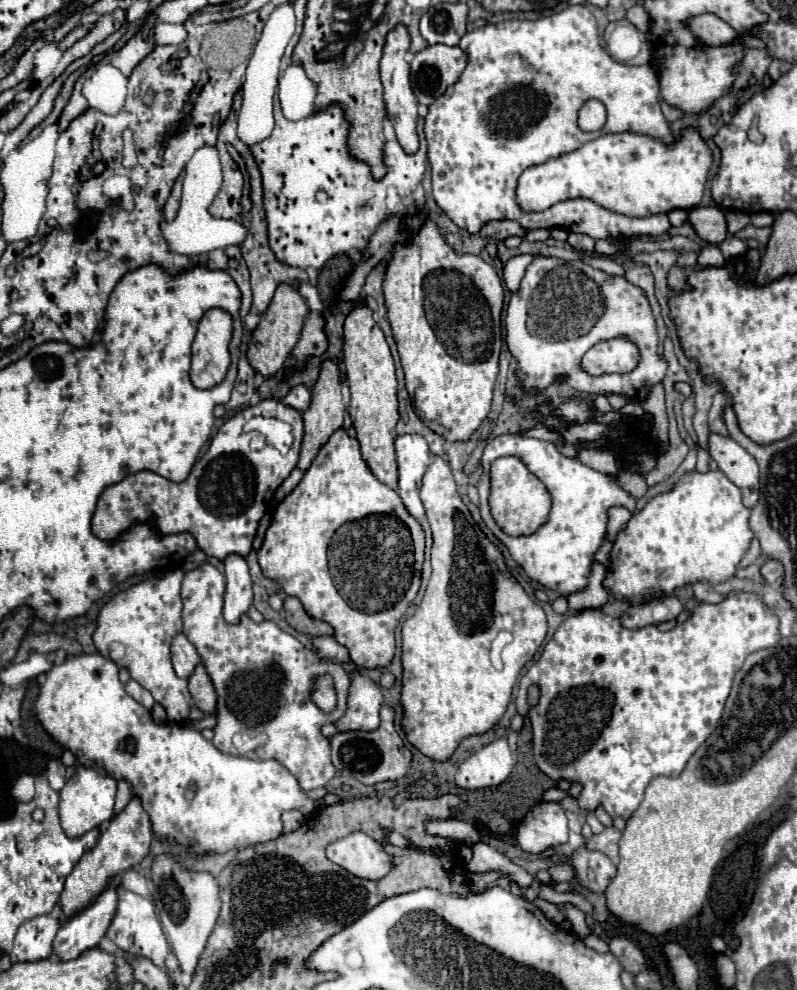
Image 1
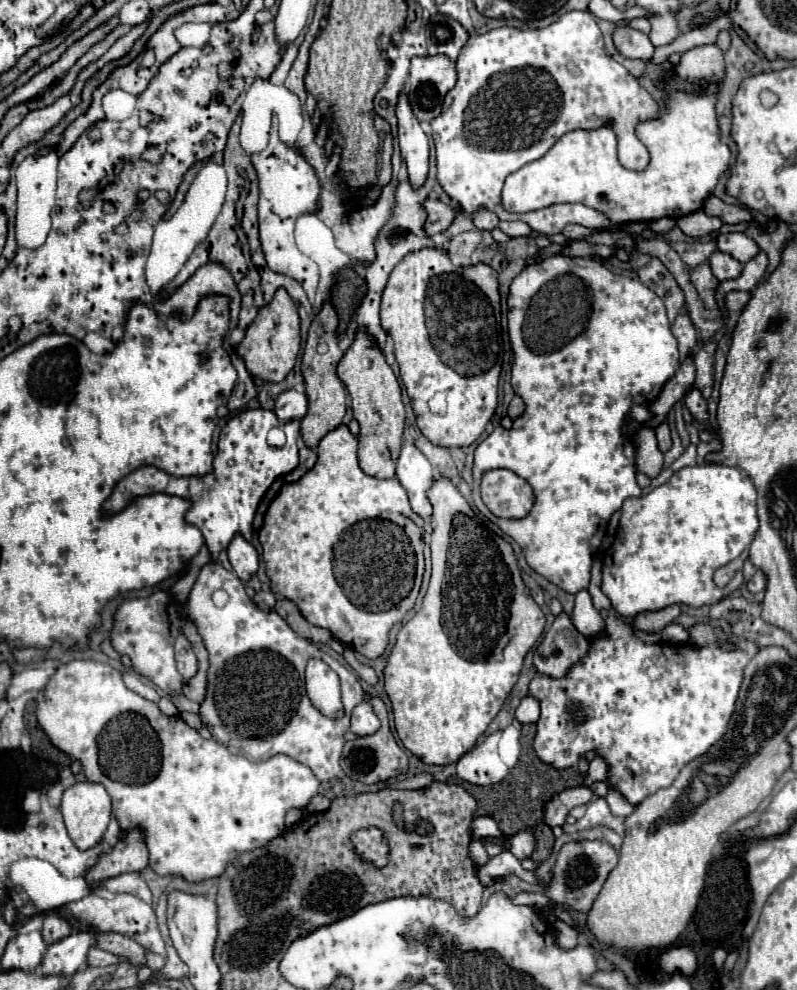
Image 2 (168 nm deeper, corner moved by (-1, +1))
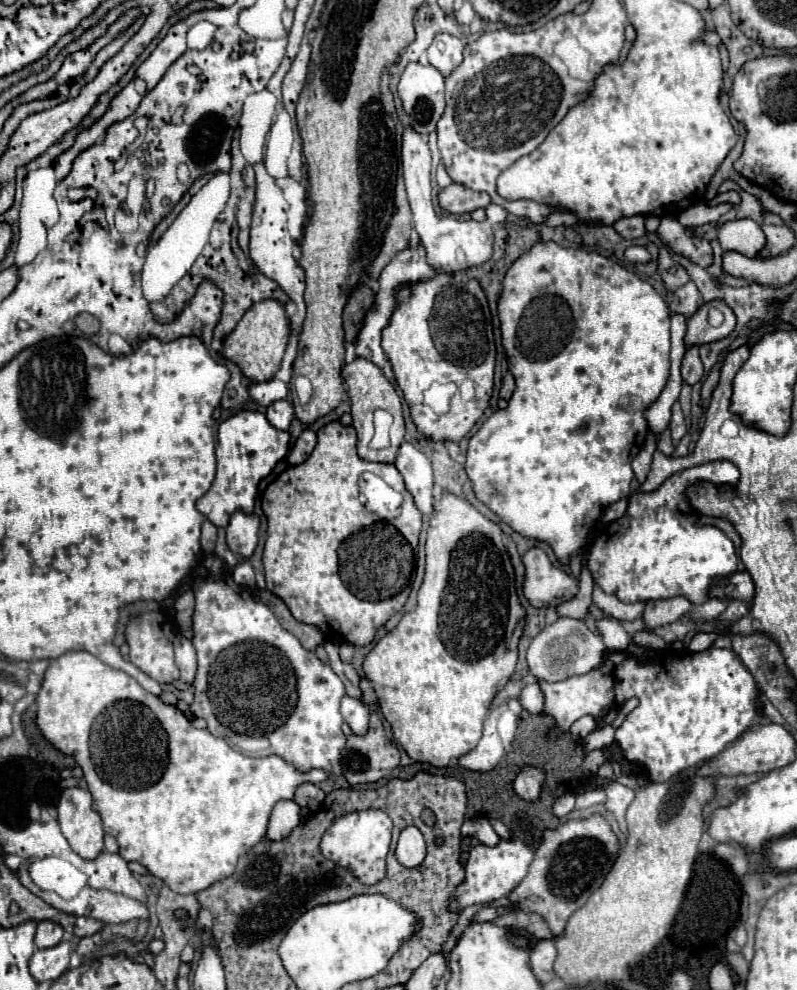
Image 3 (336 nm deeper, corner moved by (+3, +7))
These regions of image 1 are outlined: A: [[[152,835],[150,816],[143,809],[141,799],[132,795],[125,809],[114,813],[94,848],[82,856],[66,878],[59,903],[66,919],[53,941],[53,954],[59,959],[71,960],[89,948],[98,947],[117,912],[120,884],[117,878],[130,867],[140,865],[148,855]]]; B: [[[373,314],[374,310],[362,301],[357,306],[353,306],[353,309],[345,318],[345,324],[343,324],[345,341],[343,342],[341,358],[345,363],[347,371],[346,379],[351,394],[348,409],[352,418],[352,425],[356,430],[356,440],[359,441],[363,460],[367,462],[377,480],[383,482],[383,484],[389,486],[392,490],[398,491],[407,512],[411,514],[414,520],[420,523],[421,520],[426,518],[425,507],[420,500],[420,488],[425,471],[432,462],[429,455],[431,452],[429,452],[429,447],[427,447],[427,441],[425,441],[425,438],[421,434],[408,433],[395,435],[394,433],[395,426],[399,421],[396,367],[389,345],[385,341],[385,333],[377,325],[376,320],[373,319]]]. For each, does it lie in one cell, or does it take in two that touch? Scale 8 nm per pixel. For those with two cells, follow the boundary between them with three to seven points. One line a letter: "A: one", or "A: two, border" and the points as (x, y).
A: two, border (116, 878), (112, 877), (88, 903), (66, 917)
B: two, border (395, 435), (393, 447), (397, 465), (398, 490)

